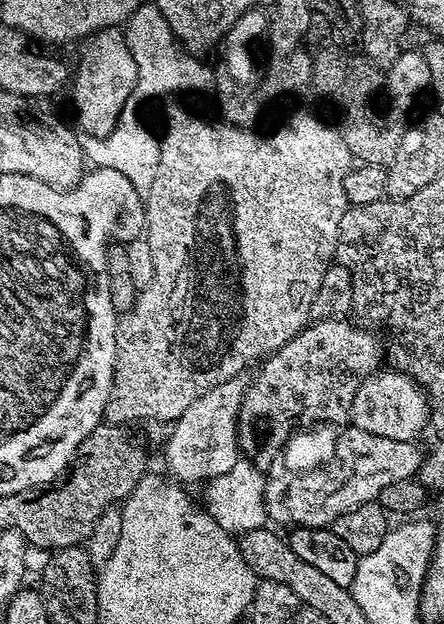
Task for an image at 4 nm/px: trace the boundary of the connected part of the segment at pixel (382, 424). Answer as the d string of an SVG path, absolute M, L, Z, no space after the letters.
M377 370L371 376L367 376L365 380L361 380L358 390L354 394L354 402L352 403L351 423L357 428L366 430L375 436L382 438L394 438L395 440L415 441L416 435L423 433L426 428L426 393L411 376L407 376L405 372L399 370L391 370L392 372L384 372L385 370Z

